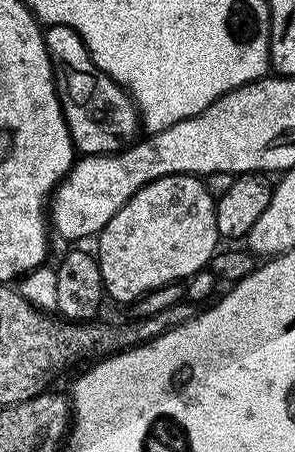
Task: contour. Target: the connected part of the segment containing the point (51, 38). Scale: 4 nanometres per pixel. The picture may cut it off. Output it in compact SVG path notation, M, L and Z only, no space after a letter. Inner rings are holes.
M51 25L44 30L45 46L49 62L53 68L53 81L57 84L57 98L61 104L61 113L69 128L69 138L73 141L74 150L78 154L117 153L138 140L139 114L133 98L112 81L102 69L91 59L83 39L71 27L66 25Z

